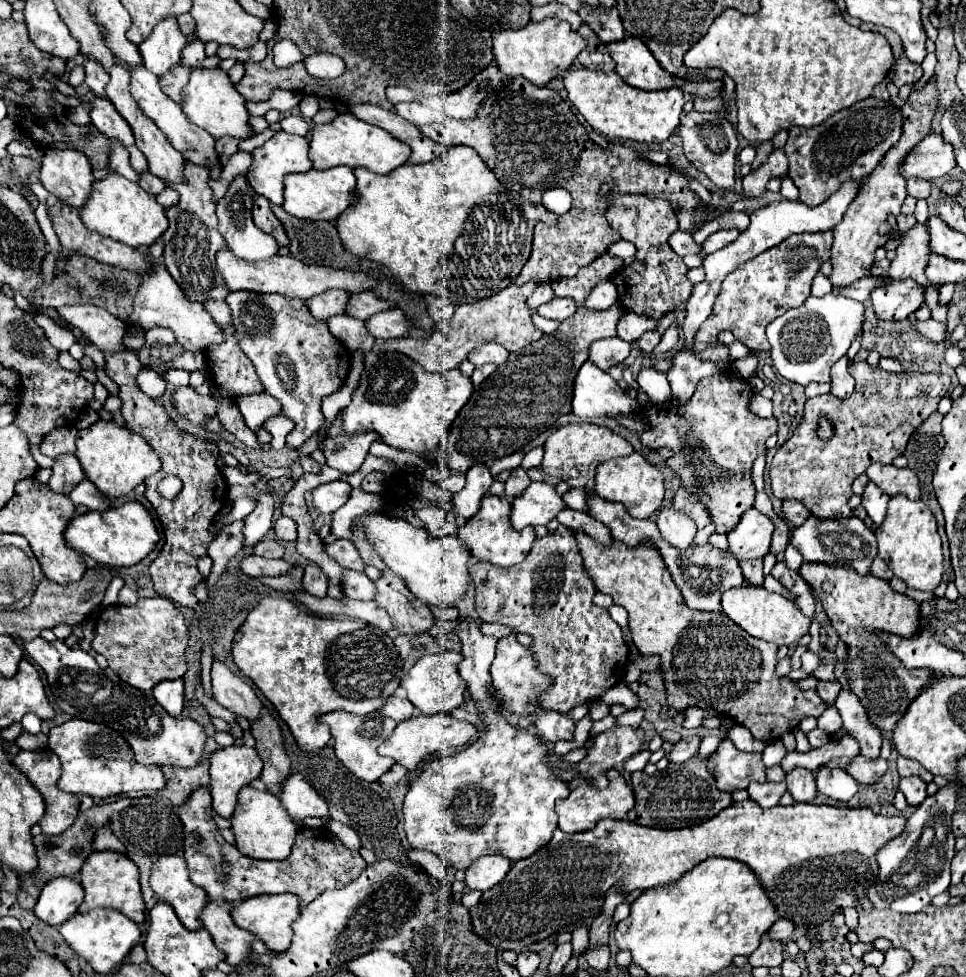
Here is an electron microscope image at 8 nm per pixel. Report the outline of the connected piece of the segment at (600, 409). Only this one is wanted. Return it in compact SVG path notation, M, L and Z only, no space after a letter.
M586 360L578 376L574 380L574 396L572 396L572 412L580 418L602 418L632 414L638 410L638 402L624 396L622 388L616 380Z

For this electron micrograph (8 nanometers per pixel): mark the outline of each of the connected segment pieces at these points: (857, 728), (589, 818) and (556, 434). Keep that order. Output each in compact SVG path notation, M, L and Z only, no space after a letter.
M842 688L834 706L838 708L844 728L856 738L856 742L860 744L860 754L874 758L880 754L880 744L882 744L882 734L880 730L870 722L864 706L860 704L860 700L848 690Z
M618 770L608 772L608 788L596 792L596 788L588 788L588 784L584 784L584 780L580 780L580 776L574 776L568 782L570 788L570 796L564 800L556 802L556 814L558 814L558 828L564 832L586 832L590 828L596 826L598 820L602 818L616 818L622 820L626 818L628 810L634 806L634 792L632 786L622 778L622 774Z
M580 422L580 424L566 424L560 426L550 434L550 438L544 444L544 458L542 458L542 468L546 474L564 480L572 488L586 488L592 484L596 466L618 456L628 456L632 454L634 448L616 432L612 432L606 426L590 424L590 422Z

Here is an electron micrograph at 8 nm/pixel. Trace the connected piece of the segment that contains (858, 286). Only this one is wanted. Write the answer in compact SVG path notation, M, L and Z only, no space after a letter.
M866 276L866 278L860 278L860 280L852 282L850 286L840 288L838 294L846 296L846 298L852 298L852 300L858 300L858 302L866 302L870 298L872 288L876 288L876 286L880 286L878 278L876 276L874 278L872 276Z

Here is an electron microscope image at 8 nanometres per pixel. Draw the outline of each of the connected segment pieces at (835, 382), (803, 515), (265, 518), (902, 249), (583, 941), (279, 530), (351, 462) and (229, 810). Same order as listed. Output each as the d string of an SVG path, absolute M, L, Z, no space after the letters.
M842 356L830 372L830 382L832 382L832 394L836 394L838 398L848 398L854 390L854 378L848 372L848 356Z
M784 500L782 502L782 518L790 526L800 526L808 516L810 516L808 508L804 508L804 504L800 504L798 500Z
M258 480L256 488L260 490L260 500L256 504L256 510L244 518L244 546L254 546L260 542L260 538L270 530L272 526L272 512L274 512L274 500L268 494L266 480Z
M914 224L902 244L896 248L896 260L890 262L890 268L886 270L886 274L890 274L892 278L912 278L916 280L920 286L928 288L930 282L924 276L924 268L926 268L926 260L928 260L928 230L926 224Z
M580 926L572 932L572 946L574 946L574 956L578 956L588 946L588 926Z
M280 516L274 524L274 532L278 540L296 540L296 522L288 516Z
M364 432L364 434L340 434L340 436L328 436L322 442L322 454L326 458L326 464L330 468L336 468L344 474L356 472L364 458L368 456L368 448L374 440L380 440L376 432Z
M228 746L210 756L210 792L212 792L212 808L222 818L230 818L236 808L236 796L242 786L248 786L262 772L262 760L256 748L248 746Z

